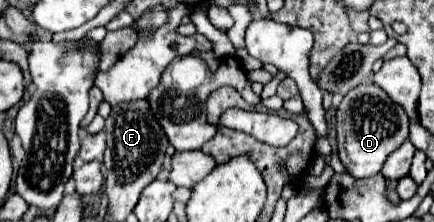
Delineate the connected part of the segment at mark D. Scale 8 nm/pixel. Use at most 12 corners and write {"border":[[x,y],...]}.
{"border":[[379,86],[337,108],[339,158],[355,178],[379,174],[409,120]]}

